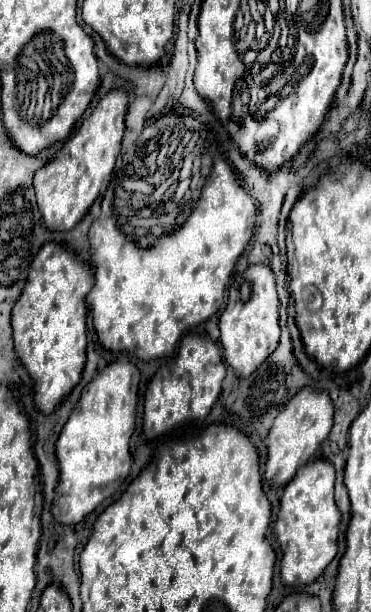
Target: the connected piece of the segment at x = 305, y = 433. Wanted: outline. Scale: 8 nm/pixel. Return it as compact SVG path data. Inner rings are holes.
M313 388L299 390L283 412L275 418L269 436L267 436L267 464L265 464L265 480L271 486L287 484L295 472L319 450L321 442L329 436L333 426L333 400L327 392L319 392Z

